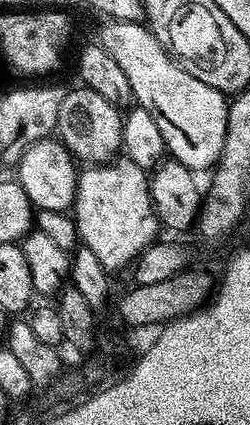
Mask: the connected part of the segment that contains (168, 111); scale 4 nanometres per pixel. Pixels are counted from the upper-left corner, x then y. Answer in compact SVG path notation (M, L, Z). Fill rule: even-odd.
M113 20L107 21L105 25L100 44L106 49L108 56L112 56L116 64L120 64L124 76L128 76L128 84L134 93L133 101L139 107L147 109L156 120L156 125L163 136L165 153L173 161L184 164L189 170L201 172L201 170L208 169L209 171L217 163L218 157L222 155L226 129L232 125L228 120L227 95L204 84L204 80L196 80L196 76L192 76L179 62L175 62L170 51L160 44L160 40L156 40L149 25L142 22L115 22Z

